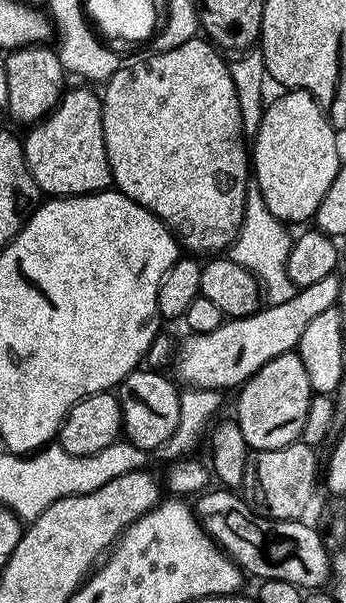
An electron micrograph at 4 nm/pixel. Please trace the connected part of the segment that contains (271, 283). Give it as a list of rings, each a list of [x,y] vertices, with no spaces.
[[[255,181],[248,185],[247,201],[244,203],[244,219],[240,233],[230,244],[229,257],[256,276],[268,304],[282,304],[294,298],[297,286],[288,275],[287,265],[293,242],[288,226],[268,209],[262,191]]]

